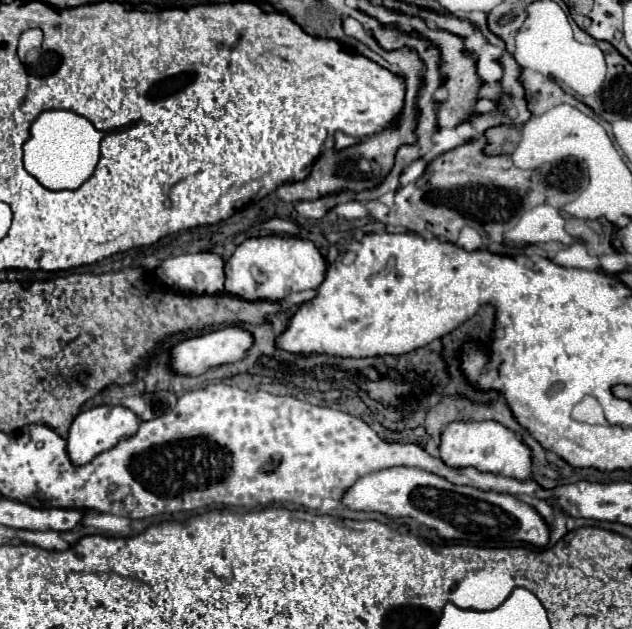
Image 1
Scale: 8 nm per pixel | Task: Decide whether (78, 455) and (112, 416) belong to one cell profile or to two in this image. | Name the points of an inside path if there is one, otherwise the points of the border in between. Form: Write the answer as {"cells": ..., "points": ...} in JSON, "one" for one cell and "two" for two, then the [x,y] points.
{"cells":"one","points":[[77,454],[101,432]]}

